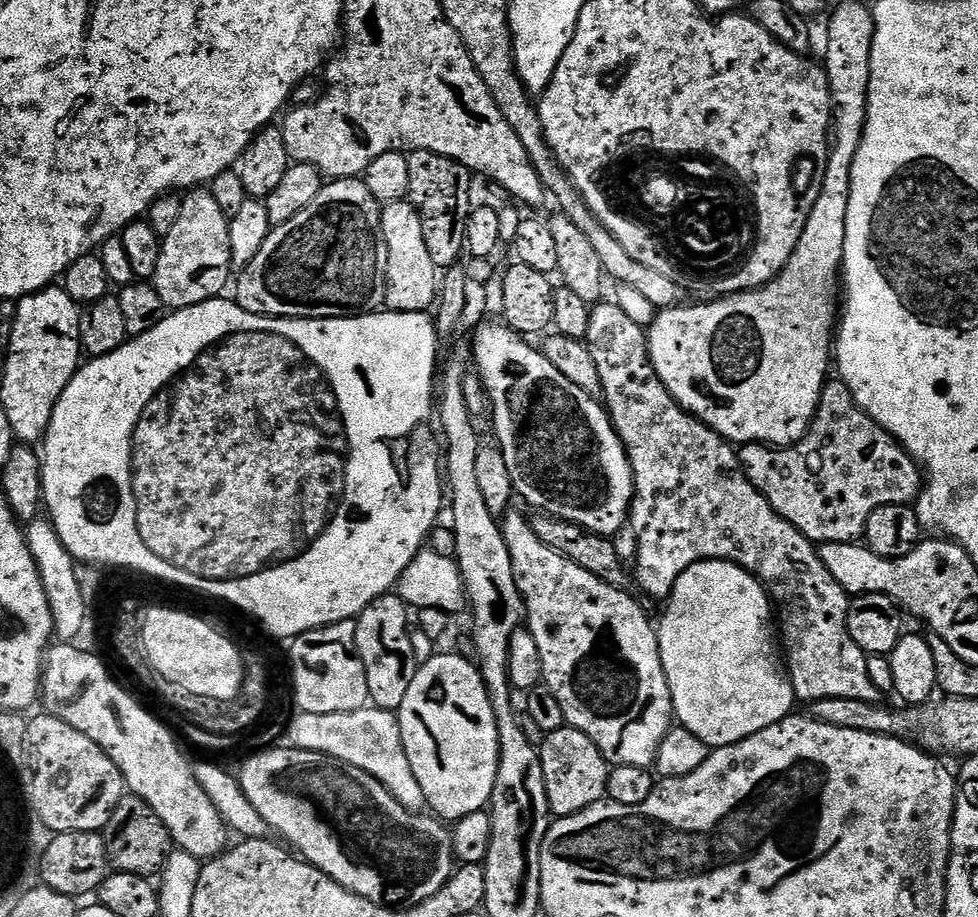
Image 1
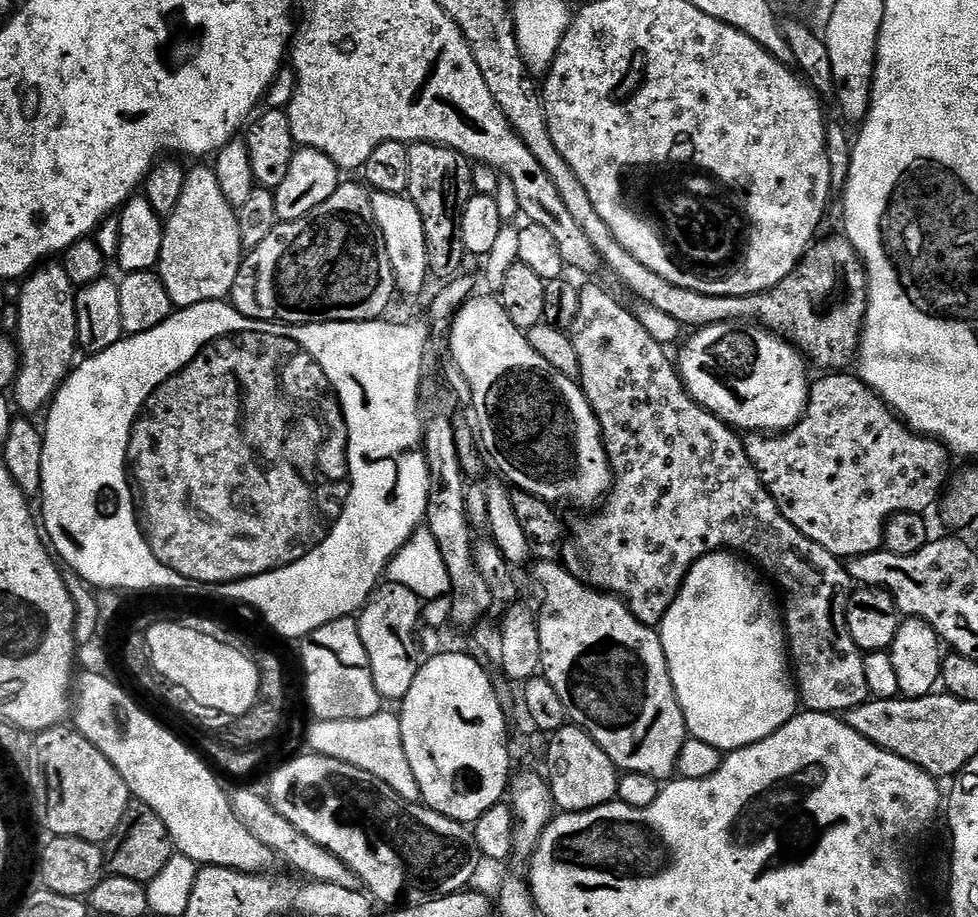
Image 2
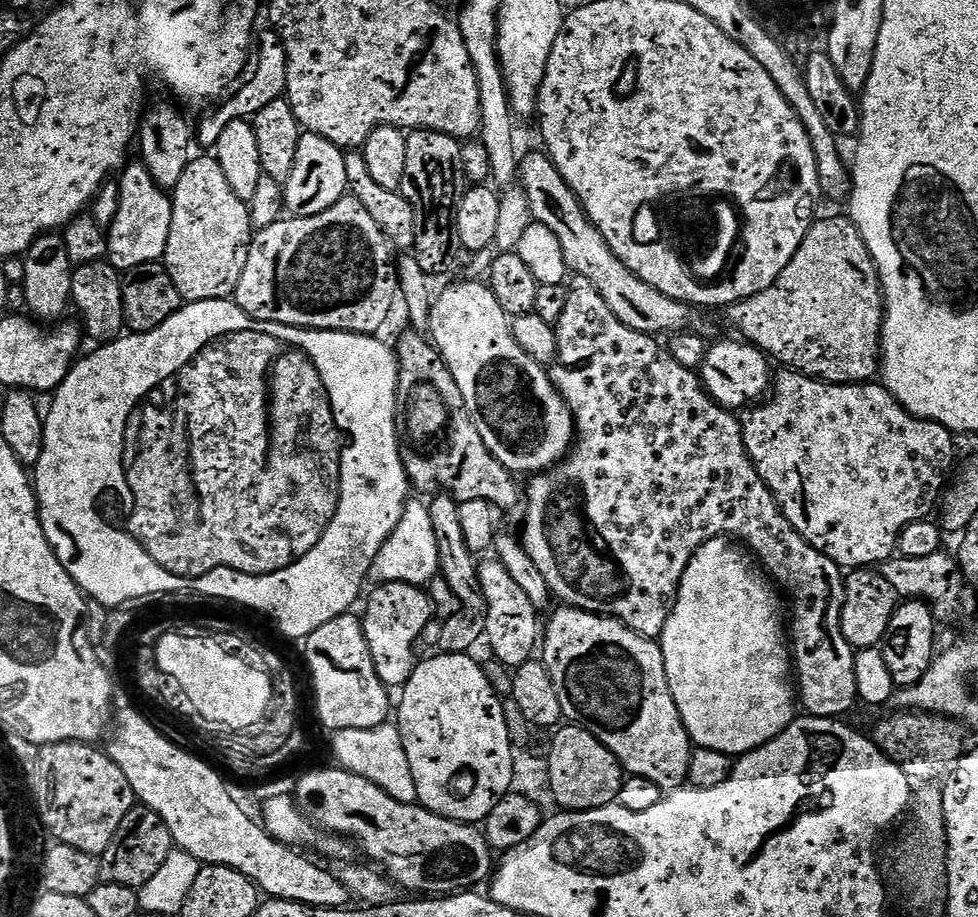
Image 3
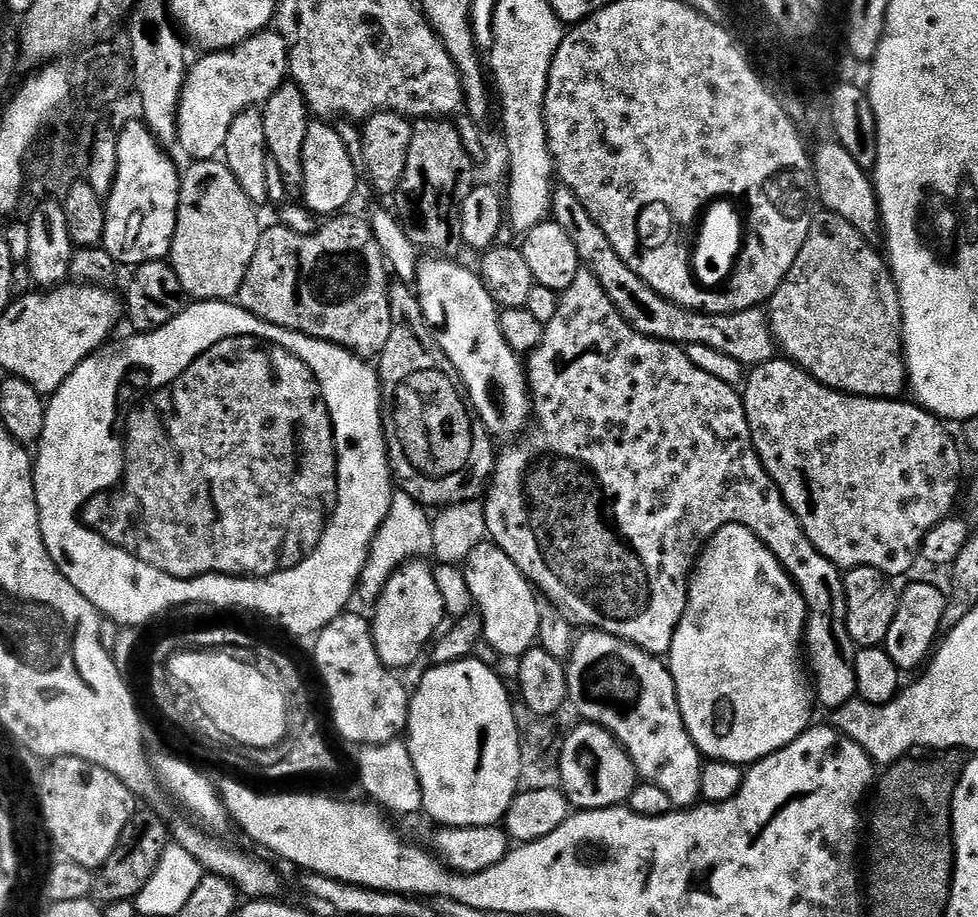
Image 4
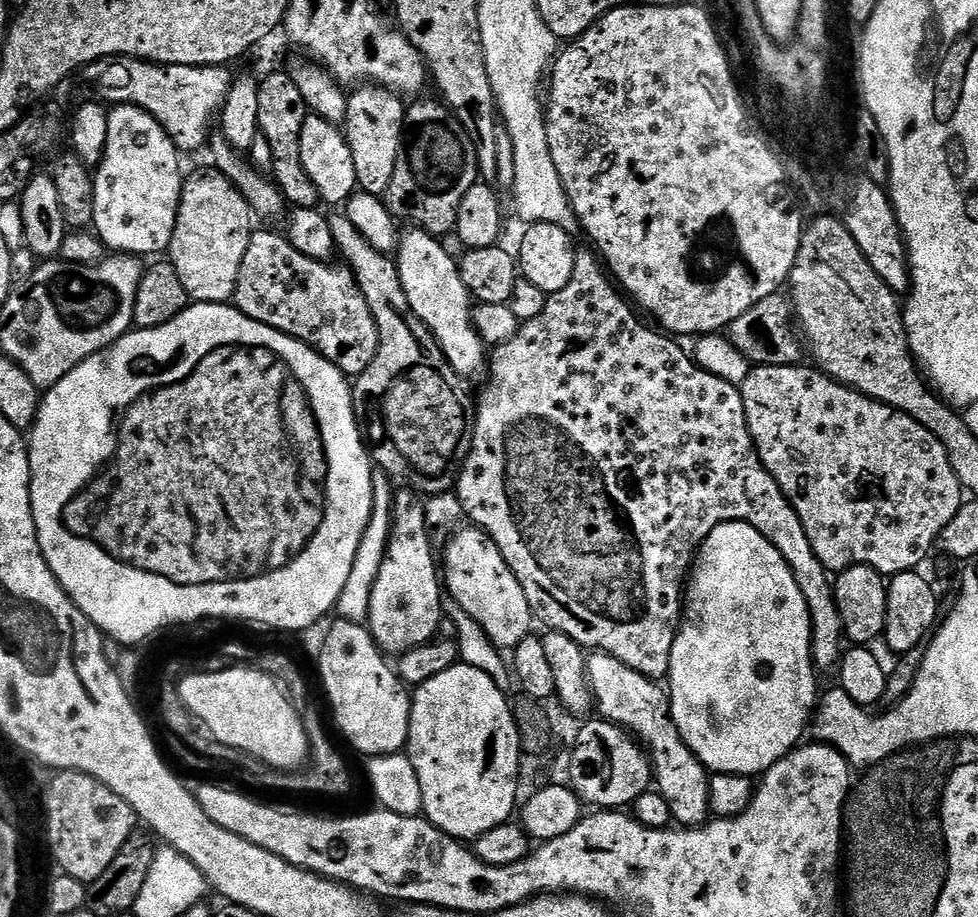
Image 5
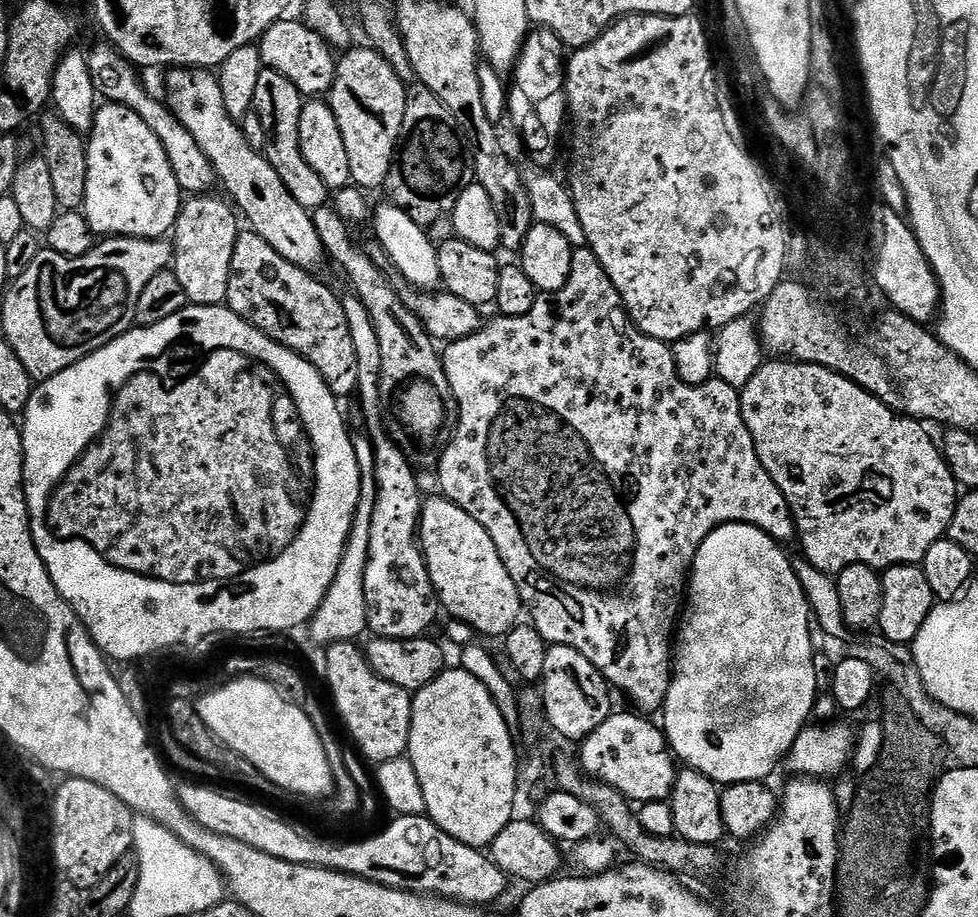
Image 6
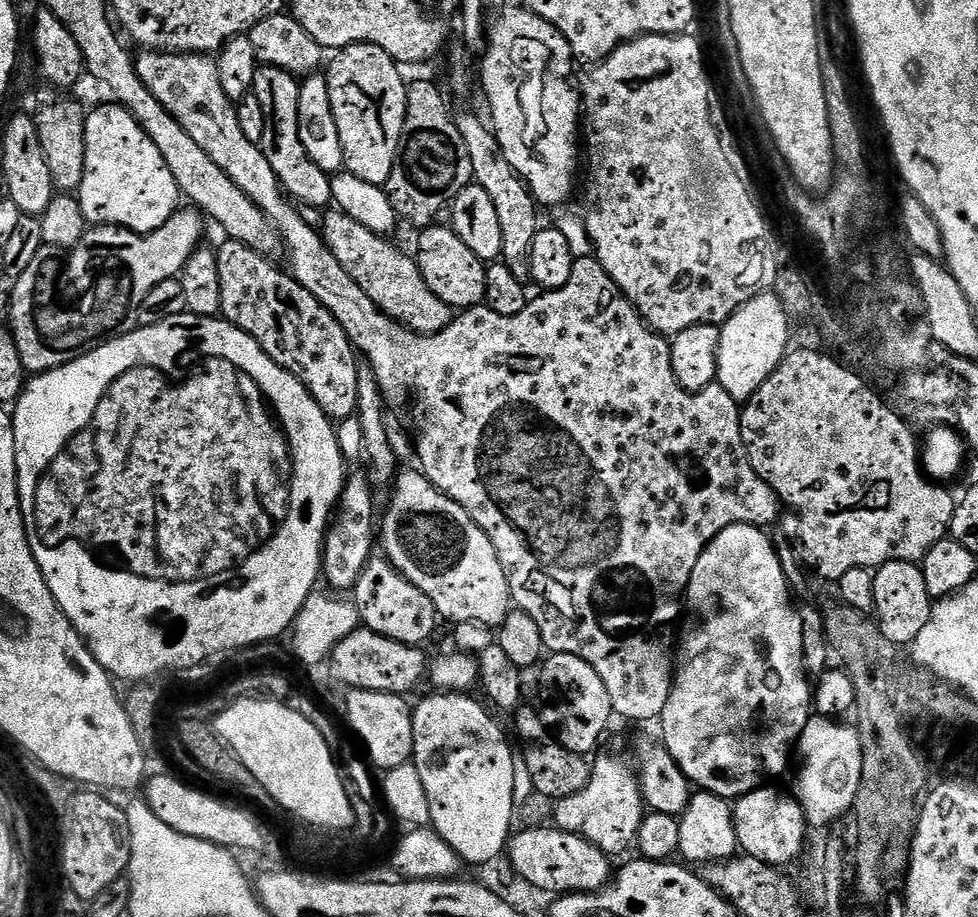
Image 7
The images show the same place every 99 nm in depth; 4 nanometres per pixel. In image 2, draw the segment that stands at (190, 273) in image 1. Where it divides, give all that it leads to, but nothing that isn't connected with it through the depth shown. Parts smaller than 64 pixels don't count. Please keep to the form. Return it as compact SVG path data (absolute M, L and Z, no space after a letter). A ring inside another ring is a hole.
M215 167L191 169L174 214L166 218L158 275L177 309L231 297L234 278L246 255L237 209L226 202Z

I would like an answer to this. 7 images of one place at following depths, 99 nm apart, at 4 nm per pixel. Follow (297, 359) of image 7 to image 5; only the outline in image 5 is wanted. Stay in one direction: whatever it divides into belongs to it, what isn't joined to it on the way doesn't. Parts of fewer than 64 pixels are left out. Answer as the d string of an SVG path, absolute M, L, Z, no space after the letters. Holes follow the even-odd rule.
M253 231L250 246L246 246L246 256L242 258L242 266L238 270L234 307L254 318L254 322L262 322L282 334L306 342L306 346L332 362L349 378L362 375L366 366L374 362L374 354L378 350L378 326L370 314L370 306L366 306L366 298L360 296L360 287L352 271L340 262L331 264L306 258L306 254L294 250L281 233L279 236L276 232Z

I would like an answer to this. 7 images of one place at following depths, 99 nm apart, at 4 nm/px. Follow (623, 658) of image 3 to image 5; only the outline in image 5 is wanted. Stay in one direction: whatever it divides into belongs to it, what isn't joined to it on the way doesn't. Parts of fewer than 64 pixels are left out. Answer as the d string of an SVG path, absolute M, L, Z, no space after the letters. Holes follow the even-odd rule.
M593 651L586 661L595 711L603 719L617 724L619 728L638 738L652 761L655 787L670 805L673 821L685 828L699 828L701 824L708 823L710 772L678 734L672 721L672 705L667 691L657 681L638 674L638 670L630 670L630 666L626 666L618 658L607 656L605 652Z

